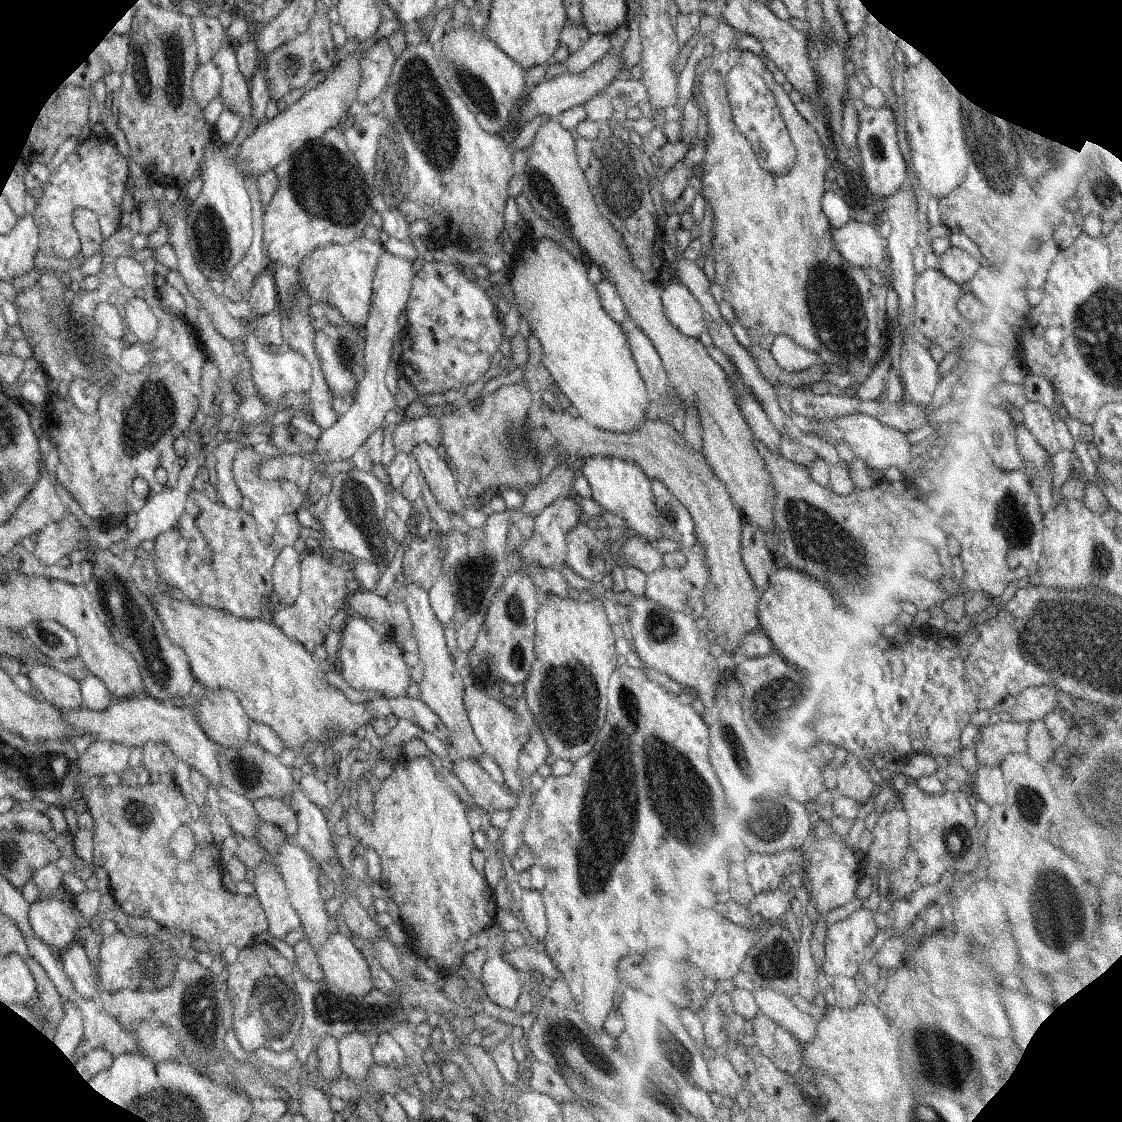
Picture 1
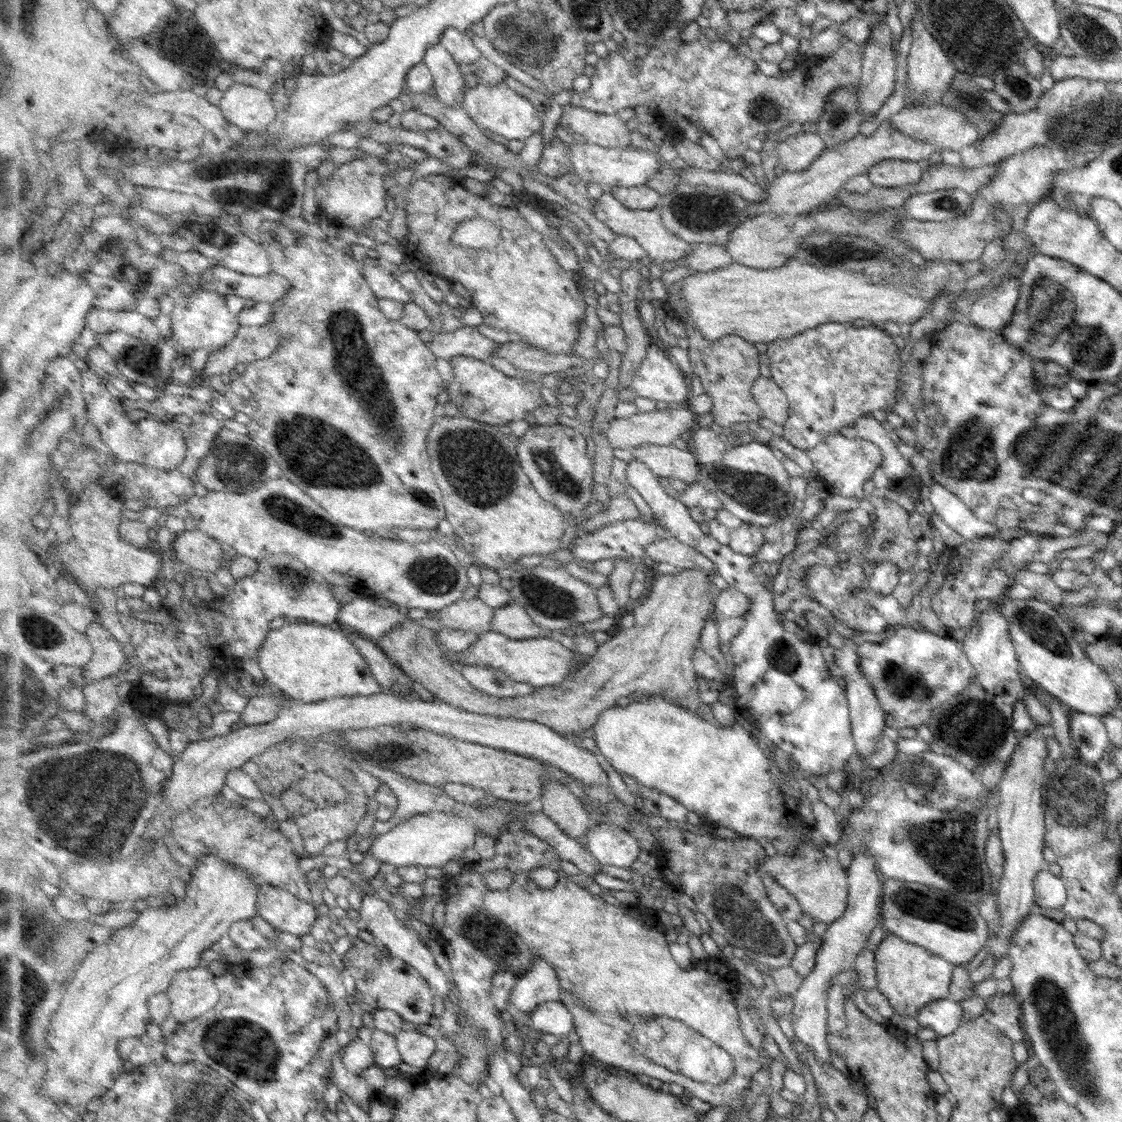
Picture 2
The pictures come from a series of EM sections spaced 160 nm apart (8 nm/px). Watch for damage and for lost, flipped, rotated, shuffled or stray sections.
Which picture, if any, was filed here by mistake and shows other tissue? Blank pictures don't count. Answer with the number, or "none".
none

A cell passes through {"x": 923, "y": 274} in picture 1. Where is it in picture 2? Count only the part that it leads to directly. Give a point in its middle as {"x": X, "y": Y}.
{"x": 382, "y": 982}

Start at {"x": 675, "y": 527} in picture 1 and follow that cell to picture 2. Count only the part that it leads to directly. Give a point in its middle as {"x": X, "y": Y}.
{"x": 491, "y": 682}

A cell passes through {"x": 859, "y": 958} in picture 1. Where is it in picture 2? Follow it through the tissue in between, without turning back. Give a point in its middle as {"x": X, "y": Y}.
{"x": 160, "y": 446}

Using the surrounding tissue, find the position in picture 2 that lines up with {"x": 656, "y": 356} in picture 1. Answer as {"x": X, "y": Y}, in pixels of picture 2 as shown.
{"x": 608, "y": 792}

